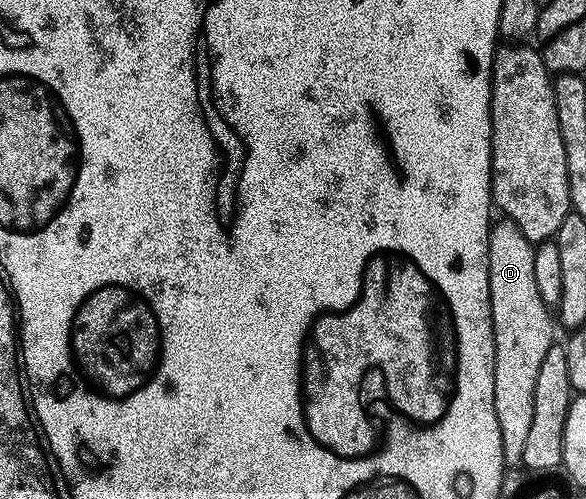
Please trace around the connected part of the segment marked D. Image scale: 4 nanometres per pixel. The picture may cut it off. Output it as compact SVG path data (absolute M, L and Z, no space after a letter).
M505 217L499 220L491 226L488 237L488 289L494 326L494 404L502 430L502 462L518 465L524 457L524 444L532 425L536 377L540 374L544 353L548 353L555 338L555 324L551 310L540 301L536 290L535 244L520 233L512 220Z

